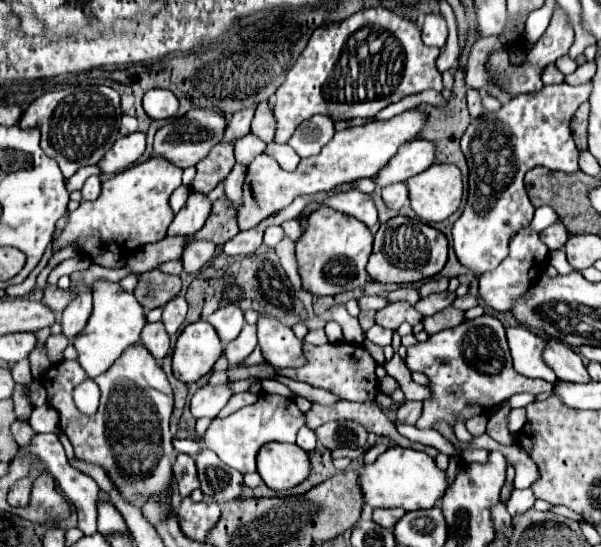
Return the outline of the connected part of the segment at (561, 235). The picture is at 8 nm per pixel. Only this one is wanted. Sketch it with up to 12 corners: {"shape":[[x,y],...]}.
{"shape":[[560,219],[540,235],[550,251],[562,249],[570,239]]}

